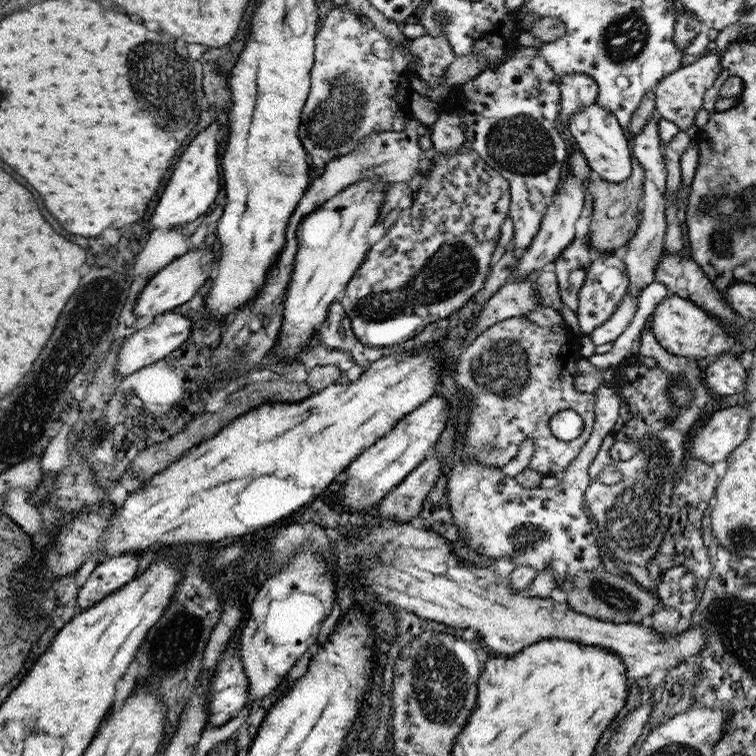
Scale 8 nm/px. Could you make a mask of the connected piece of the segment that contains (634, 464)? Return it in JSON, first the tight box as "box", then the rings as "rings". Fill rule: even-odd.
{"box":[584,328,712,574],"rings":[[[650,328],[640,332],[640,348],[637,353],[625,358],[622,365],[626,372],[620,374],[616,371],[614,378],[608,383],[617,385],[617,394],[620,399],[620,414],[618,422],[614,425],[611,433],[603,440],[599,451],[596,453],[592,464],[588,469],[591,478],[588,488],[584,491],[585,503],[588,514],[594,522],[596,533],[602,544],[602,568],[609,573],[617,574],[624,570],[626,564],[646,567],[658,552],[659,544],[668,530],[670,524],[670,509],[674,485],[678,468],[684,464],[684,457],[688,453],[687,441],[694,422],[704,412],[704,407],[712,400],[712,392],[704,386],[703,363],[688,356],[678,356],[668,352],[658,342]],[[649,356],[658,362],[656,368],[643,367],[643,358]],[[673,378],[684,378],[684,382],[691,387],[694,393],[693,402],[689,406],[675,406],[669,398],[669,384]],[[673,415],[670,423],[665,423],[667,416]],[[620,440],[635,440],[639,444],[639,452],[629,457],[617,457],[611,450],[612,444]]]}

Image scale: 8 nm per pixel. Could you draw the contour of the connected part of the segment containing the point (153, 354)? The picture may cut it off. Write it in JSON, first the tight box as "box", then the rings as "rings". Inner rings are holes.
{"box":[118,312,193,380],"rings":[[[170,312],[156,315],[150,325],[136,331],[124,341],[118,353],[118,376],[122,380],[134,374],[140,368],[150,366],[150,364],[154,364],[154,361],[160,360],[171,352],[178,350],[189,337],[192,325],[193,320],[190,317],[185,317],[183,314]]]}

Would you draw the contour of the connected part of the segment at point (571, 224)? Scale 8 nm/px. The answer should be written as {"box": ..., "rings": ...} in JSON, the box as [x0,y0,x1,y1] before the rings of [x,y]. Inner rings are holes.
{"box":[507,150,593,283],"rings":[[[576,150],[574,153],[569,154],[568,158],[568,175],[572,176],[574,180],[568,179],[561,188],[557,187],[558,197],[552,204],[548,207],[547,214],[544,215],[542,225],[540,226],[540,232],[533,239],[532,244],[523,252],[519,258],[518,267],[514,269],[514,273],[512,273],[512,279],[507,280],[507,283],[510,281],[517,281],[518,279],[526,279],[532,278],[532,276],[538,276],[540,272],[544,270],[551,269],[551,266],[554,264],[554,260],[562,254],[562,250],[572,242],[575,238],[575,224],[576,220],[580,218],[580,212],[582,212],[582,207],[584,204],[584,190],[587,188],[587,180],[591,178],[593,174],[593,170],[590,168],[588,164],[587,158],[585,154],[581,150]]]}

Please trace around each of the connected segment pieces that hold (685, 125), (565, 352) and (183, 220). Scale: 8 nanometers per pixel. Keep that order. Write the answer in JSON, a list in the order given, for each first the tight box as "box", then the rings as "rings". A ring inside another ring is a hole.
[{"box":[653,24,743,131],"rings":[[[730,24],[722,32],[718,33],[717,48],[713,51],[706,51],[696,59],[689,60],[682,67],[668,76],[665,76],[653,90],[655,92],[655,110],[662,119],[670,120],[680,127],[681,131],[688,130],[695,124],[697,112],[703,108],[705,92],[714,84],[721,72],[721,55],[730,42],[735,42],[742,37],[743,28],[740,24]]]},{"box":[454,317,595,477],"rings":[[[519,317],[519,318],[512,318],[498,321],[493,325],[490,325],[484,332],[481,332],[471,343],[468,345],[468,348],[460,353],[459,356],[456,356],[454,361],[454,382],[458,385],[458,388],[462,388],[462,390],[470,391],[472,390],[472,394],[474,395],[473,398],[470,398],[470,412],[468,412],[468,420],[466,420],[465,426],[462,426],[461,433],[466,434],[467,437],[464,438],[464,455],[462,456],[462,460],[464,459],[474,459],[483,465],[494,465],[495,467],[501,467],[505,464],[508,464],[512,458],[514,458],[519,451],[519,446],[524,442],[526,439],[532,439],[535,444],[535,451],[532,455],[531,462],[528,463],[527,468],[536,469],[538,472],[544,473],[545,476],[550,477],[557,477],[558,475],[562,474],[569,466],[570,463],[578,456],[578,453],[581,451],[581,448],[586,444],[586,441],[590,438],[593,424],[595,421],[595,414],[594,414],[594,405],[595,405],[595,394],[593,392],[580,392],[574,388],[574,380],[580,376],[580,371],[578,371],[578,361],[584,356],[580,353],[580,343],[579,337],[576,337],[570,327],[566,325],[565,322],[563,324],[557,324],[556,326],[552,327],[541,327],[541,326],[534,326],[532,322],[530,322],[526,317]],[[562,410],[573,410],[576,414],[579,414],[582,417],[584,423],[584,430],[582,434],[575,438],[574,440],[569,440],[568,442],[560,440],[556,438],[554,434],[552,434],[550,428],[550,421],[551,416],[560,412]],[[485,444],[491,444],[493,448],[488,453],[483,453],[482,449],[484,448]]]},{"box":[150,121,222,228],"rings":[[[214,121],[201,133],[198,133],[184,150],[184,154],[178,158],[176,170],[172,172],[162,198],[158,200],[158,206],[154,210],[154,216],[150,218],[150,228],[184,228],[201,214],[208,210],[208,206],[216,200],[220,190],[220,170],[218,170],[218,134],[222,130],[222,123]]]}]

